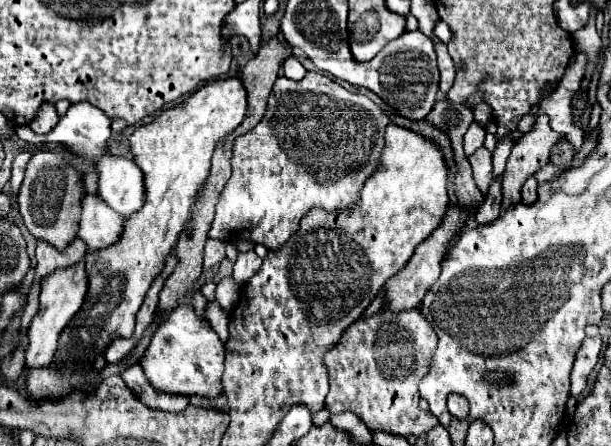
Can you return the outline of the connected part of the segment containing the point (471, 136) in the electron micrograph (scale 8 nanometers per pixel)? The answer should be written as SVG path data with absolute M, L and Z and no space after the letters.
M473 123L469 127L469 131L465 133L465 155L471 157L479 147L483 147L483 139L485 139L485 129L477 123Z

